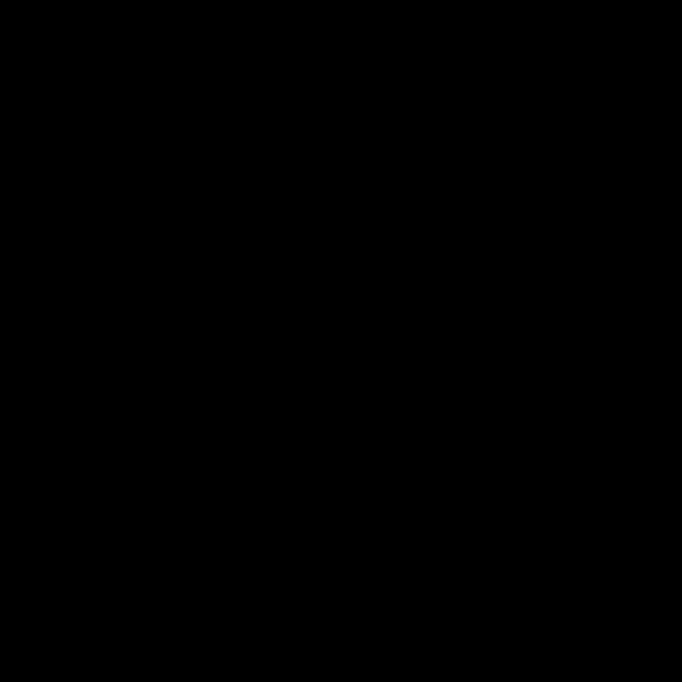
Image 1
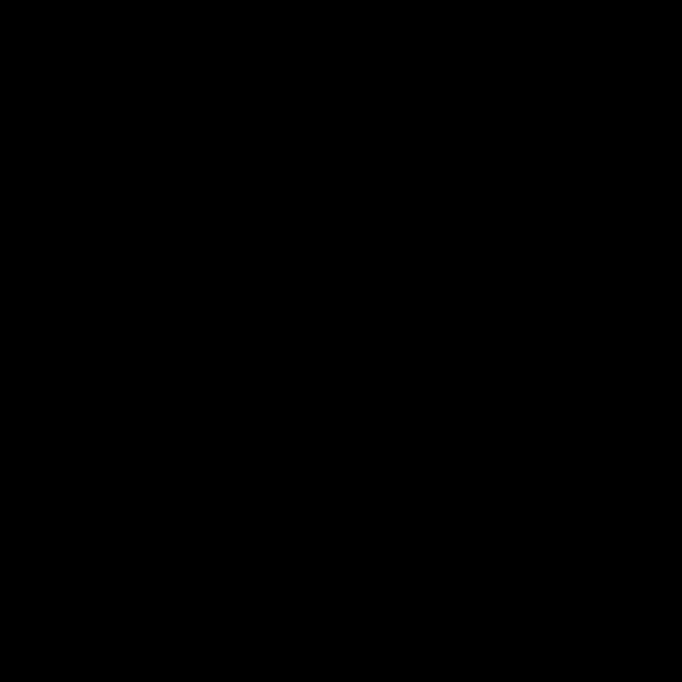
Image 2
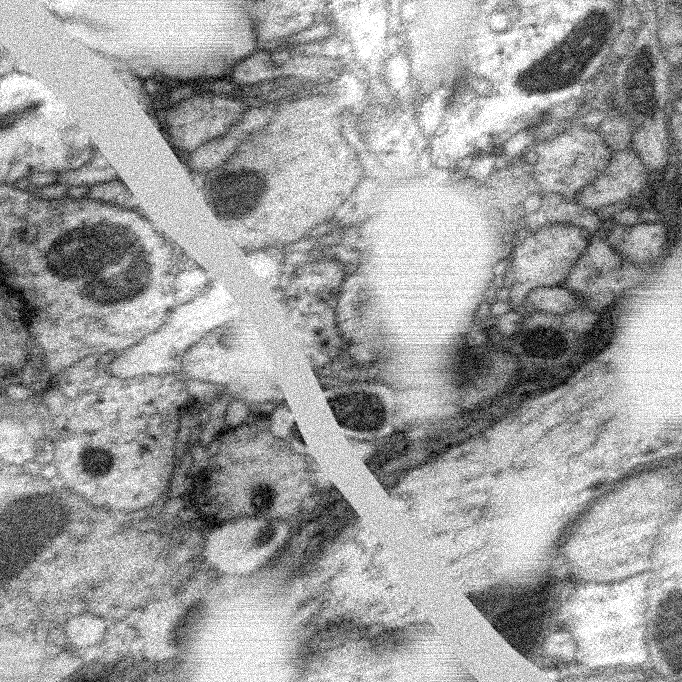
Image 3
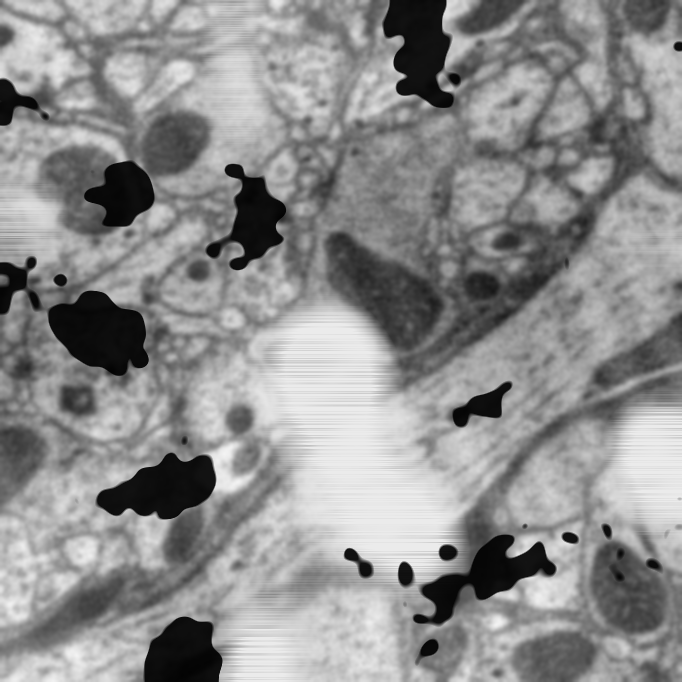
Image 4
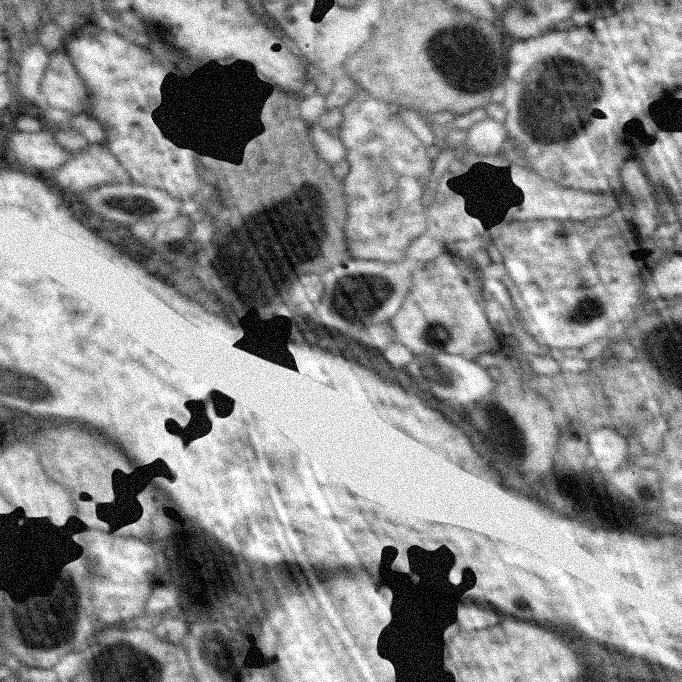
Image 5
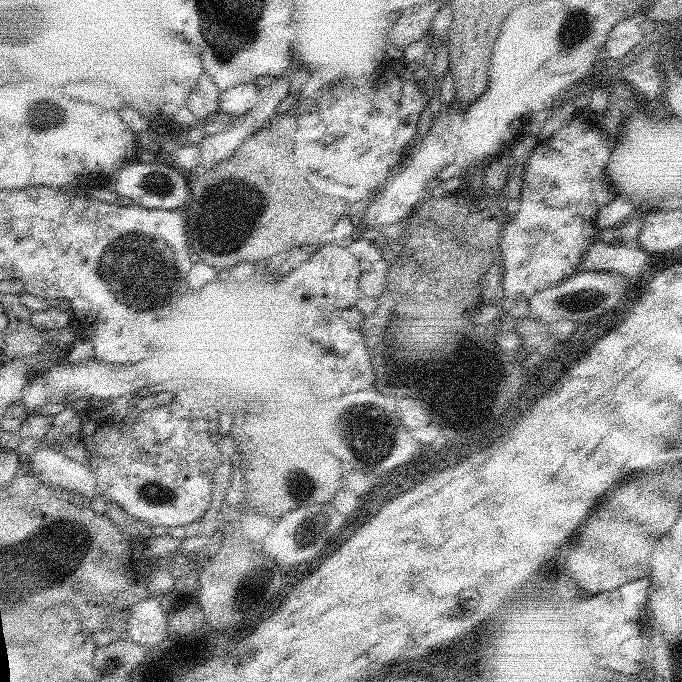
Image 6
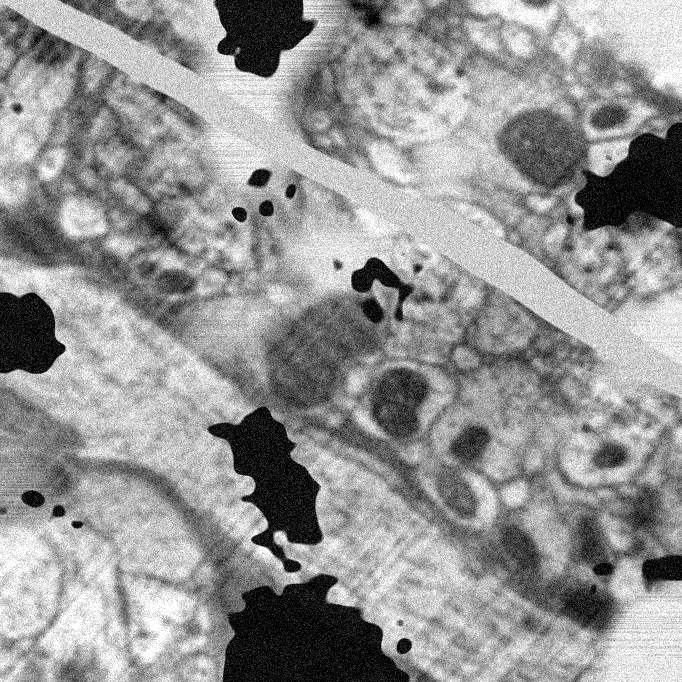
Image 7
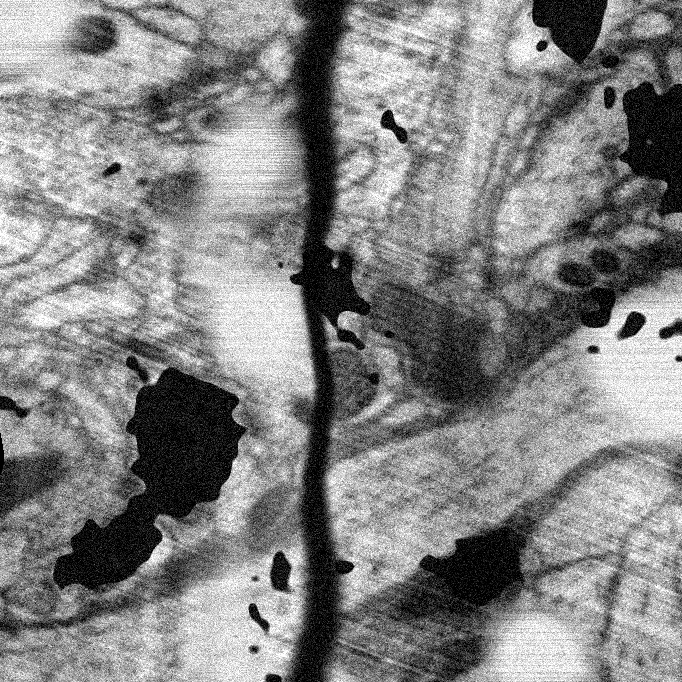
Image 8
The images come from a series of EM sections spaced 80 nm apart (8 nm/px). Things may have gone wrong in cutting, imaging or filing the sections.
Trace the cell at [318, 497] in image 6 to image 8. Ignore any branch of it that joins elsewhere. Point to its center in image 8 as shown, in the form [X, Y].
[295, 402]

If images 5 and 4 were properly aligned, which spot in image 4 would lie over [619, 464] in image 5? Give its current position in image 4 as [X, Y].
[73, 561]

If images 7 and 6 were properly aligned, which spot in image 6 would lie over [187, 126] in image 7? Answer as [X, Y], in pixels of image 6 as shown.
[563, 140]

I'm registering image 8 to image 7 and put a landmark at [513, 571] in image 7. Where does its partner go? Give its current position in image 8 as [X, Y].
[269, 543]

